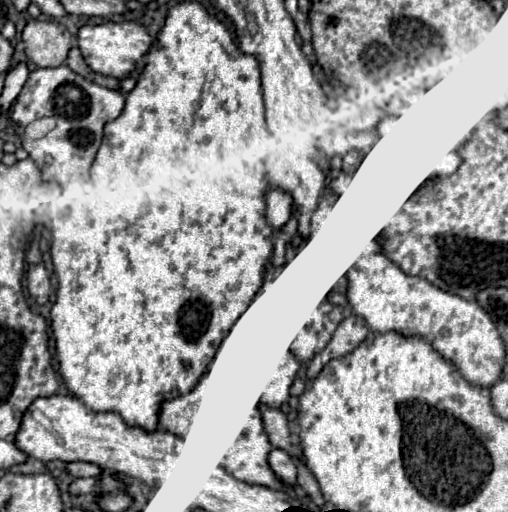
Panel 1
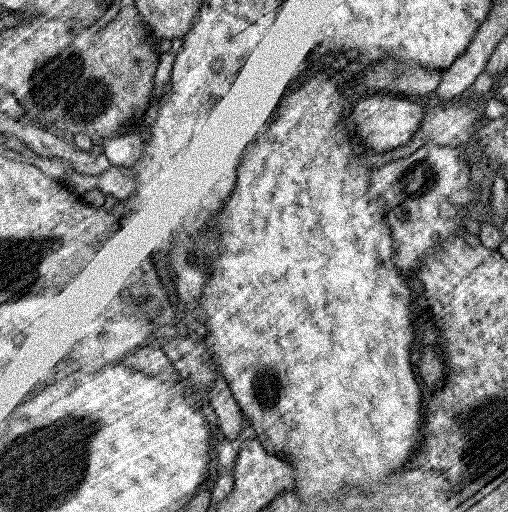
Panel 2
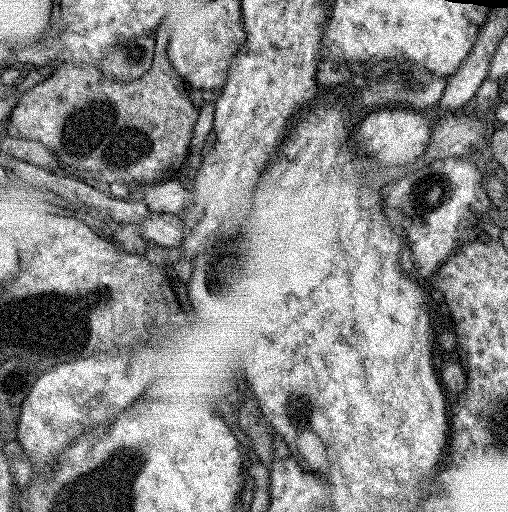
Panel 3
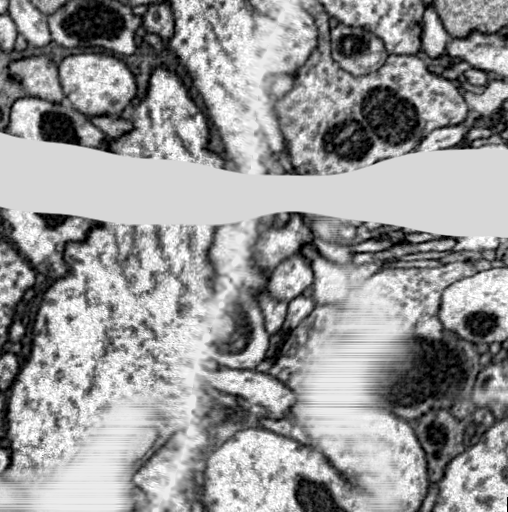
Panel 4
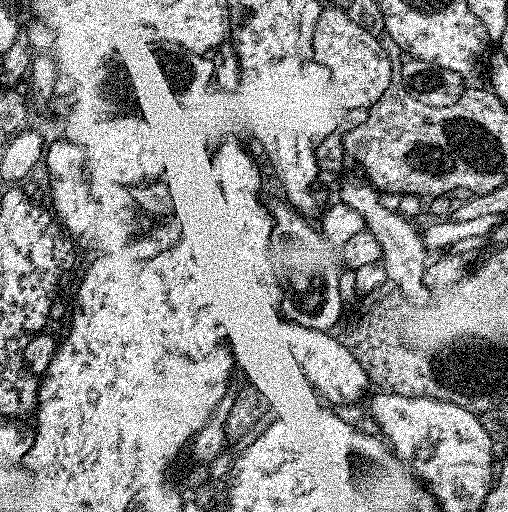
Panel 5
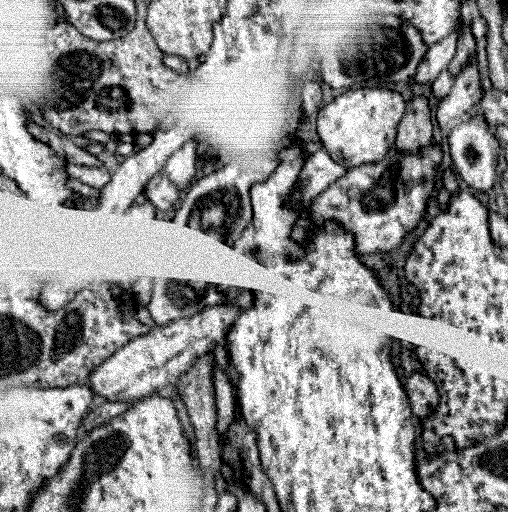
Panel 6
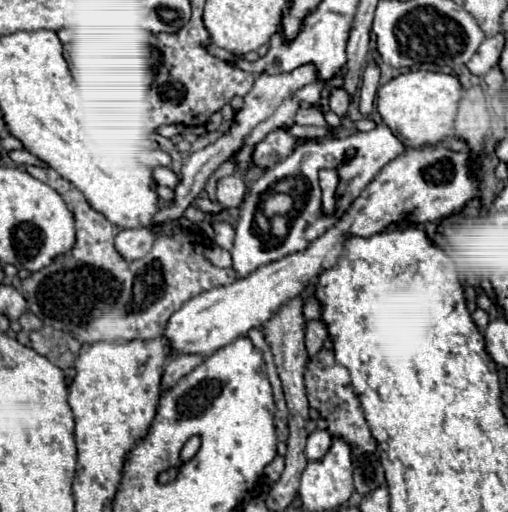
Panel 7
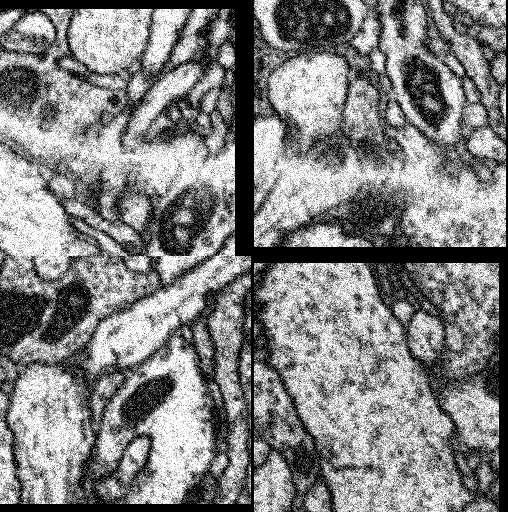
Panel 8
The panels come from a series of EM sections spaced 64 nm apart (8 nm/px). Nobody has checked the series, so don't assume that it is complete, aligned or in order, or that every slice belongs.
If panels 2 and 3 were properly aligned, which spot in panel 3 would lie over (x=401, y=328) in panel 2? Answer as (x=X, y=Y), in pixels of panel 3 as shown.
(x=425, y=336)

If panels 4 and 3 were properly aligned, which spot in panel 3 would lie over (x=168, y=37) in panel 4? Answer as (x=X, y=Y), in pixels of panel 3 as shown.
(x=321, y=86)

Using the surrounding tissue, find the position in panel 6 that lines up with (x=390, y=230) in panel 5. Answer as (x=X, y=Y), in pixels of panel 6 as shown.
(x=136, y=171)

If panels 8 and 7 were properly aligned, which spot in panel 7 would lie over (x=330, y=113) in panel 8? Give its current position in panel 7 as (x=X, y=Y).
(x=435, y=134)

